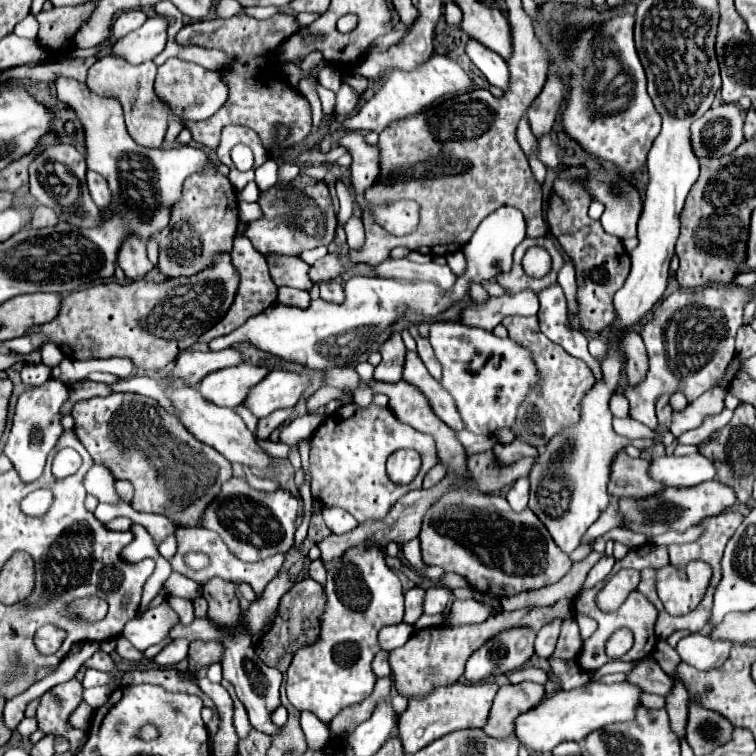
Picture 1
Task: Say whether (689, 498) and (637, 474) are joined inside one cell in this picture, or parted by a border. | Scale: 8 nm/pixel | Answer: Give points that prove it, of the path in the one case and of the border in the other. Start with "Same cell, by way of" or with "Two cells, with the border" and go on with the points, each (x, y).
Two cells, with the border (620, 498), (645, 500), (648, 499), (650, 496), (659, 495), (659, 493), (665, 491), (667, 487)

